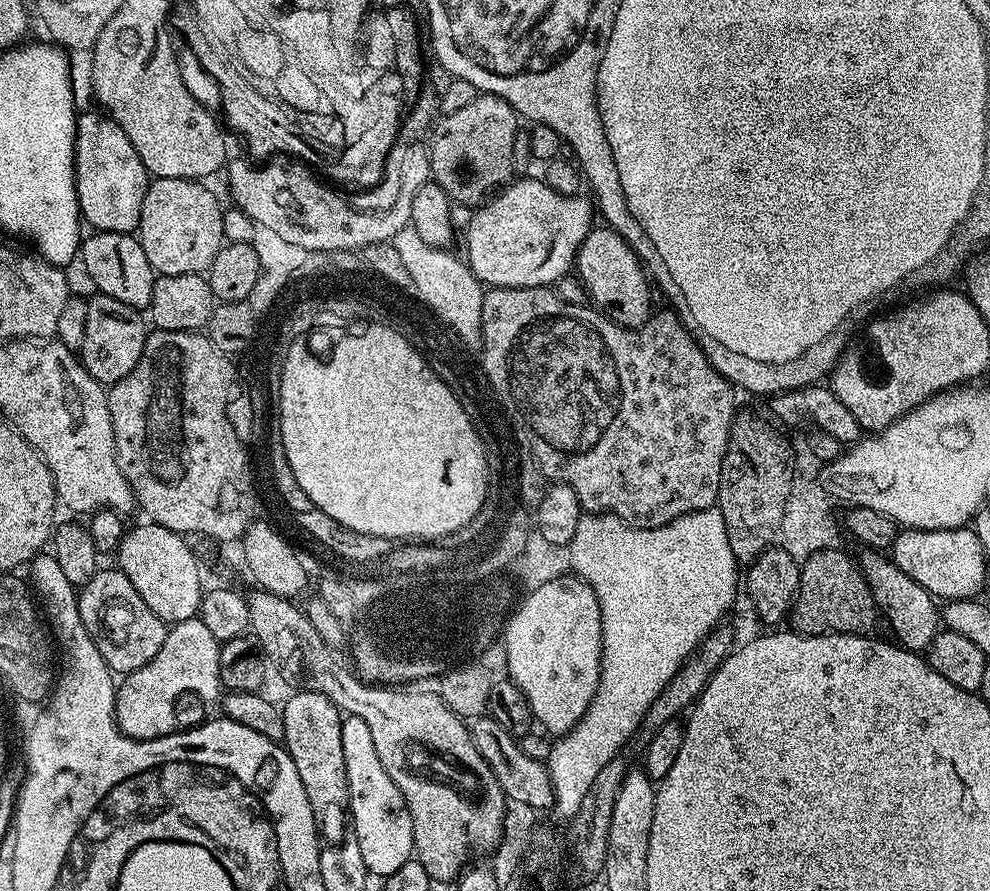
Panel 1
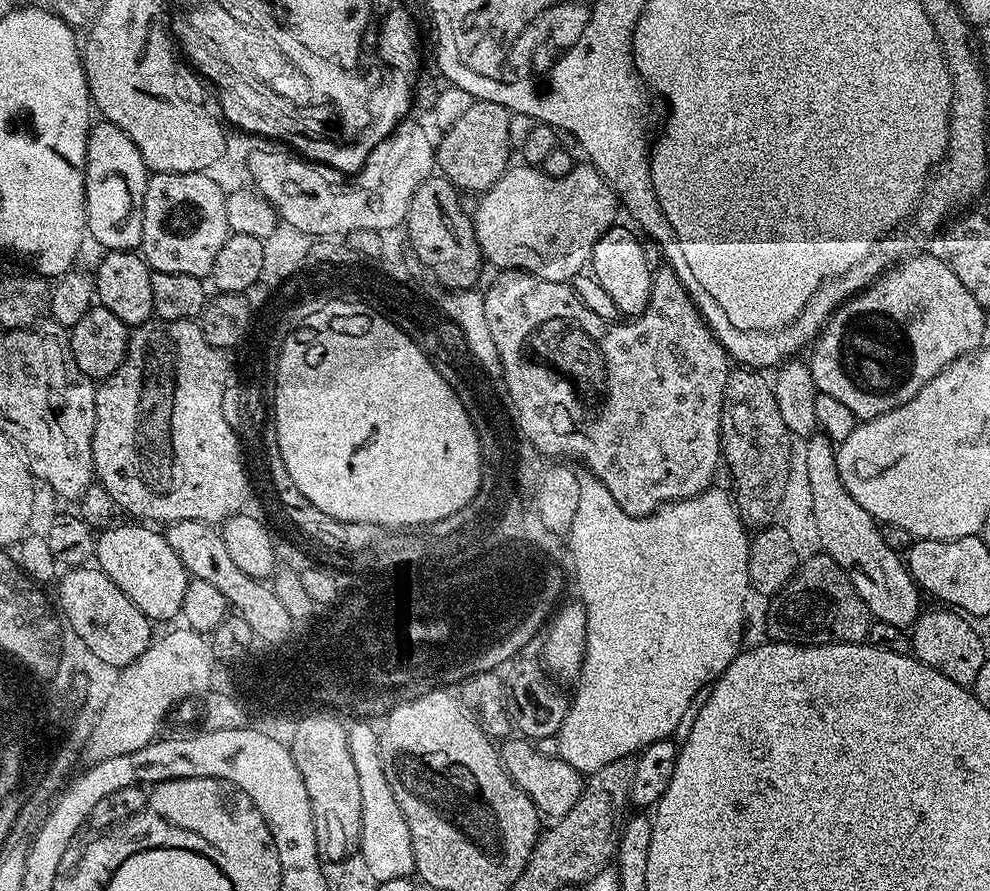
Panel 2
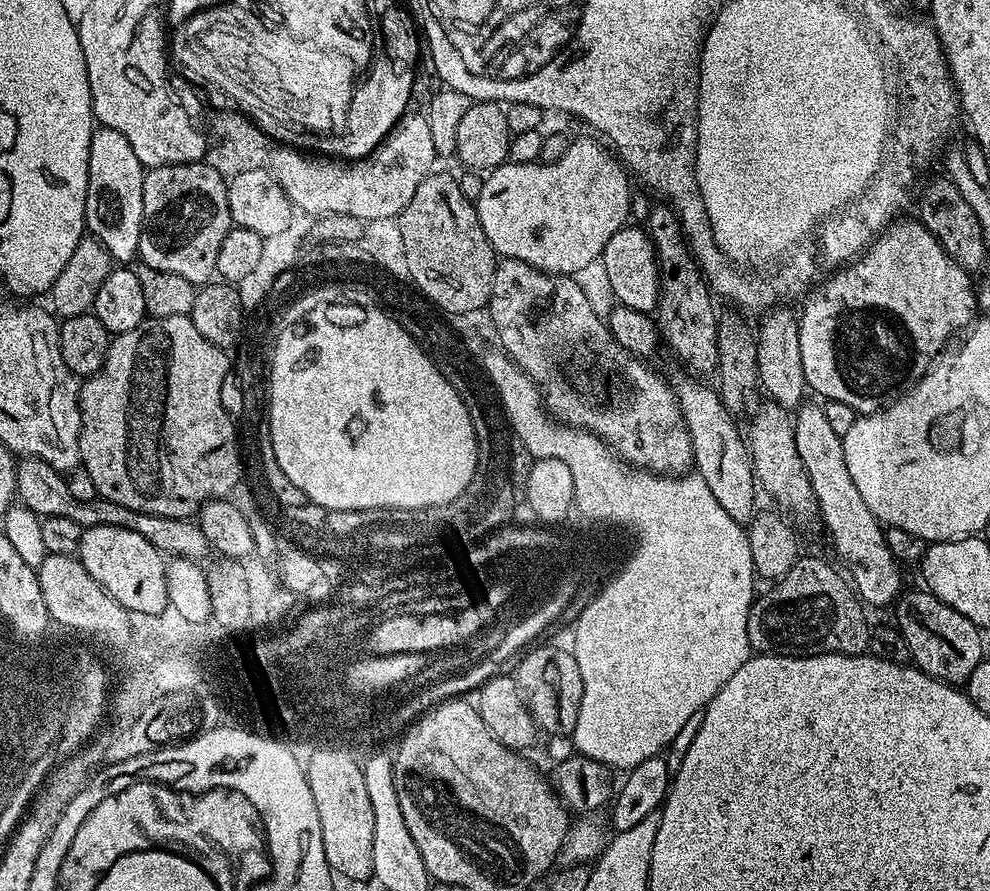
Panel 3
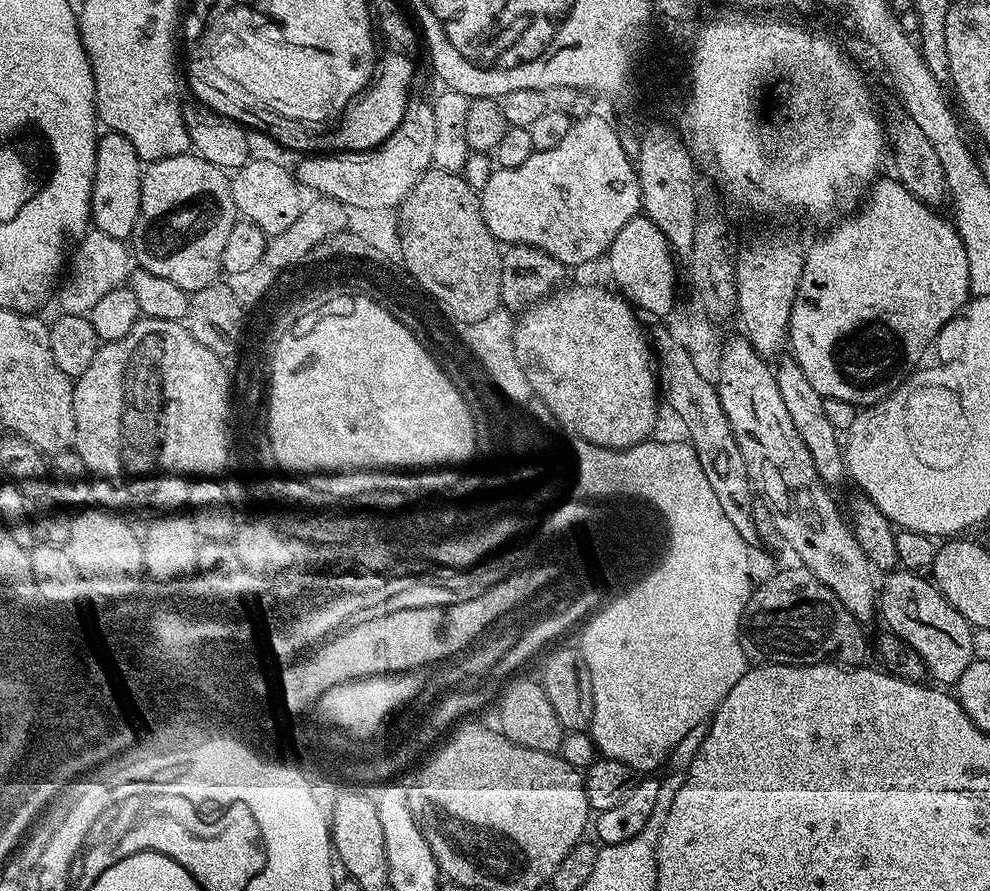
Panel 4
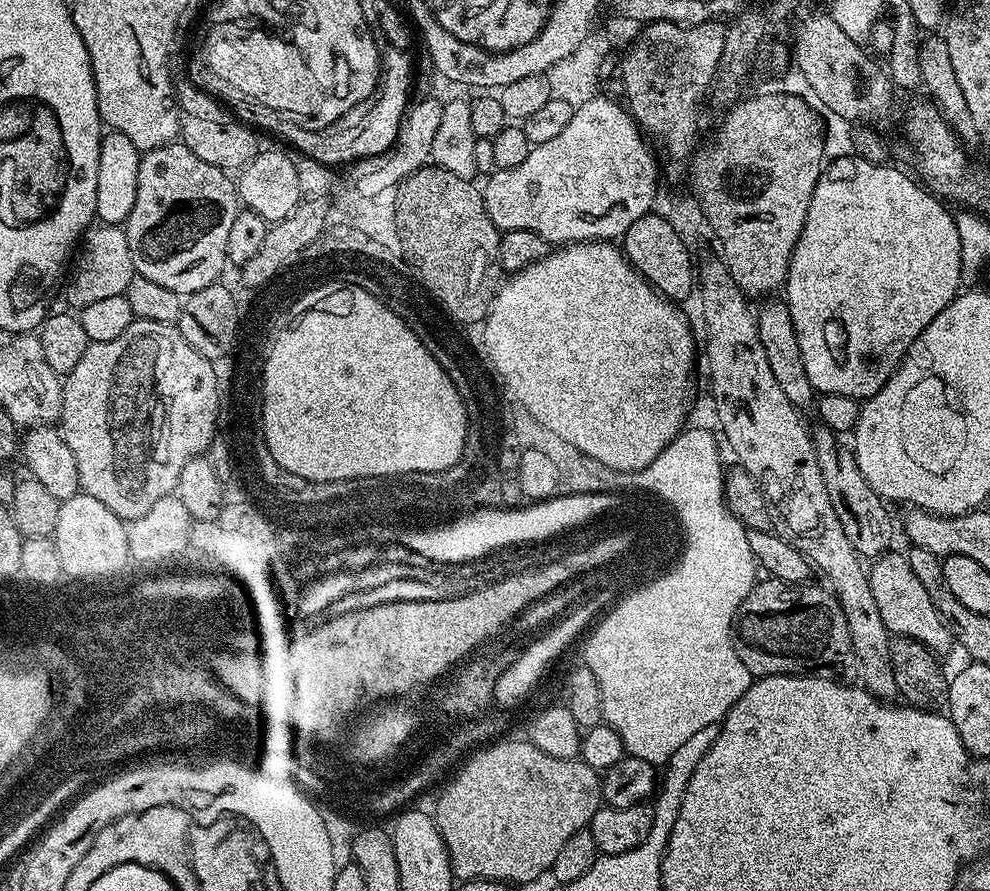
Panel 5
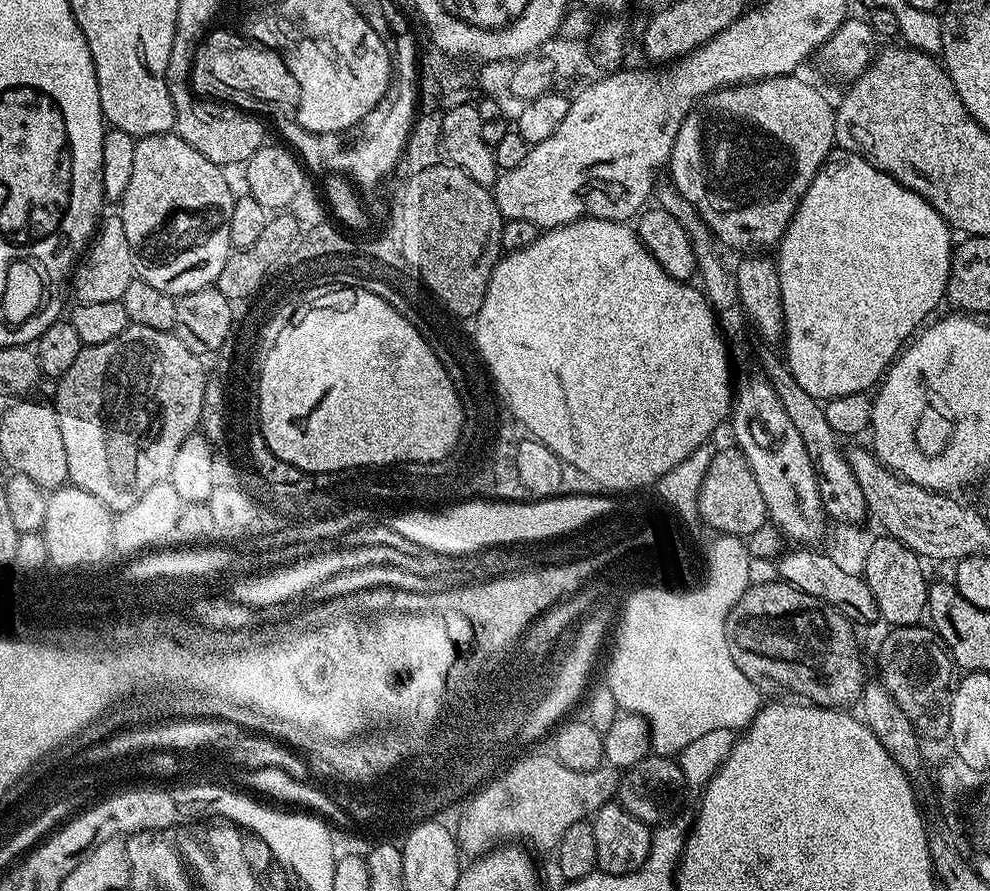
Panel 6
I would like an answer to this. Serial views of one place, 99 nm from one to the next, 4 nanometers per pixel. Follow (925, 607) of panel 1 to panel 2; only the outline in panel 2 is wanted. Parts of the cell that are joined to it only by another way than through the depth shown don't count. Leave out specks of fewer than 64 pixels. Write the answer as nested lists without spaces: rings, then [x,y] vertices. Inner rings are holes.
[[[813,434],[805,439],[805,446],[807,477],[810,478],[815,525],[818,526],[823,555],[834,558],[834,562],[842,566],[854,590],[858,590],[862,602],[866,602],[876,620],[905,630],[911,629],[922,611],[922,592],[908,572],[907,563],[901,553],[886,546],[881,525],[866,510],[862,510],[862,506],[850,498],[846,486],[842,486],[834,441],[829,436]]]

